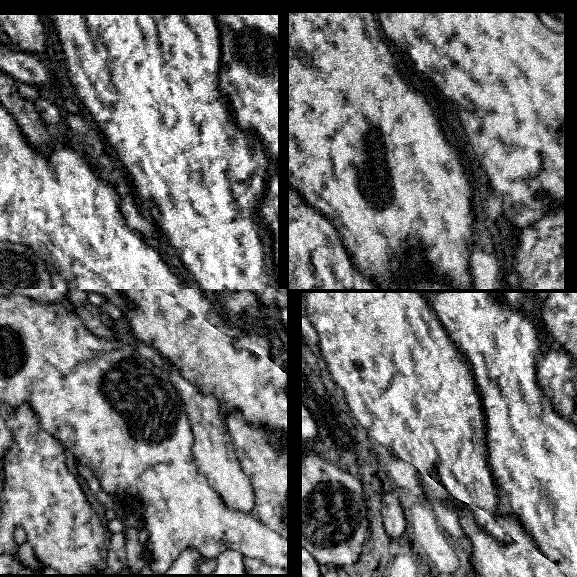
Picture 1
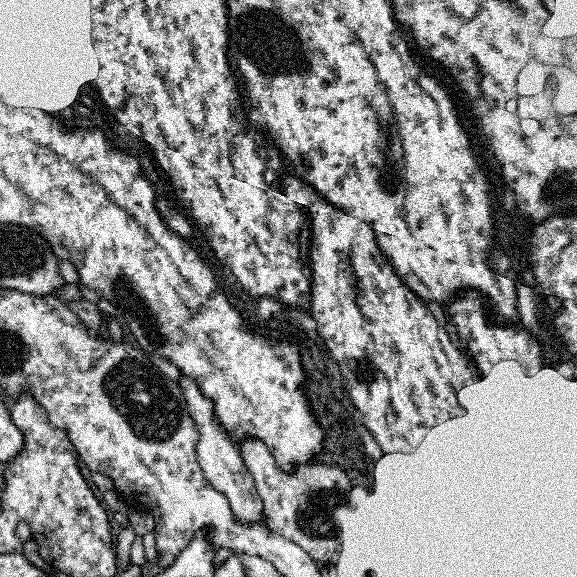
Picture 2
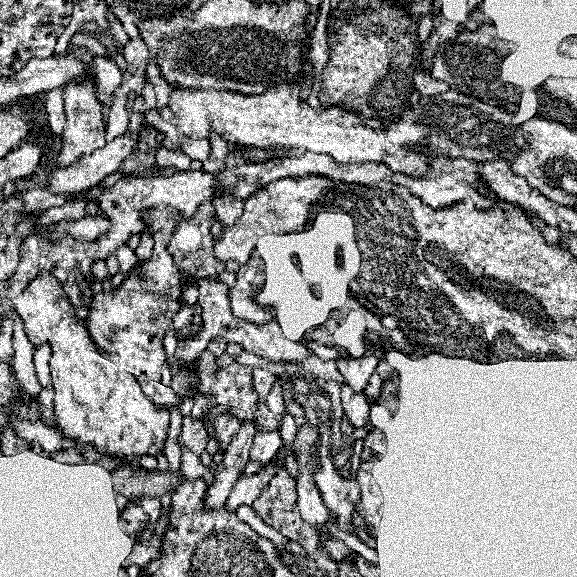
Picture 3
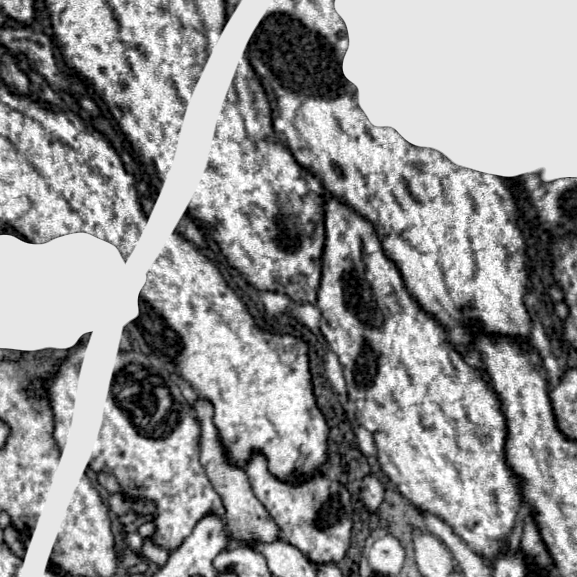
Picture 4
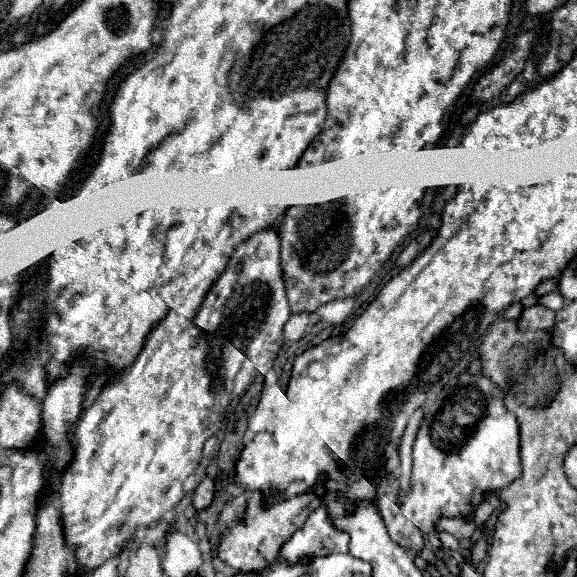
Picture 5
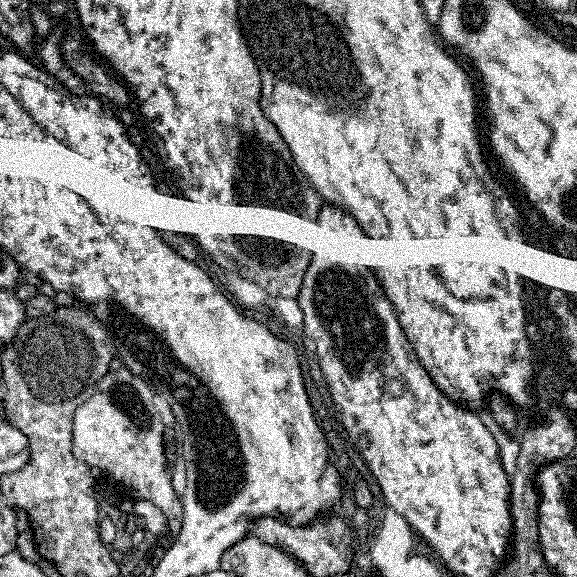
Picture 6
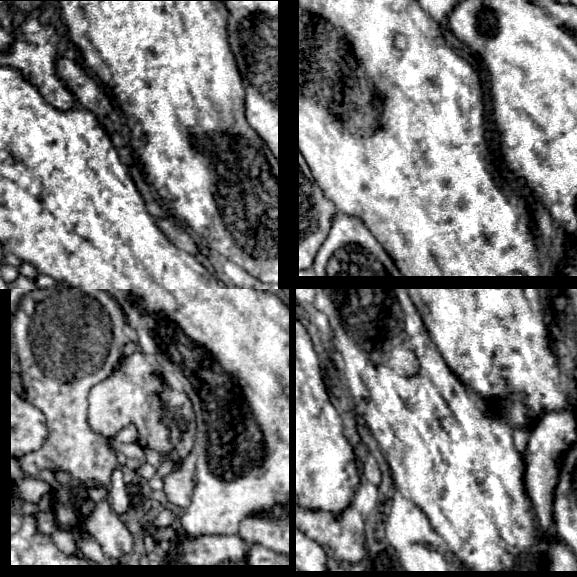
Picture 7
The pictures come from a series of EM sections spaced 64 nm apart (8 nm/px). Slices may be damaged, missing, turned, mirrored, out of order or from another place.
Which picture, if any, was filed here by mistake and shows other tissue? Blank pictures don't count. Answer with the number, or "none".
3

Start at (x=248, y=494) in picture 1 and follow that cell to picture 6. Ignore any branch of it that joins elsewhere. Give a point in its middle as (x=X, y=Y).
(x=257, y=563)

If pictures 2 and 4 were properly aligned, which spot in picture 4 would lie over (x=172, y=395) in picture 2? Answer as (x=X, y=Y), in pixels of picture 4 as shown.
(x=175, y=397)

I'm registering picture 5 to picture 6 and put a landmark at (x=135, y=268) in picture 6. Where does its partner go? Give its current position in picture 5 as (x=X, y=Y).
(x=451, y=277)

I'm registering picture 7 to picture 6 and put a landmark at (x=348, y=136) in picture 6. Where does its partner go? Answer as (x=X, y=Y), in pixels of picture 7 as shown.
(x=355, y=138)

